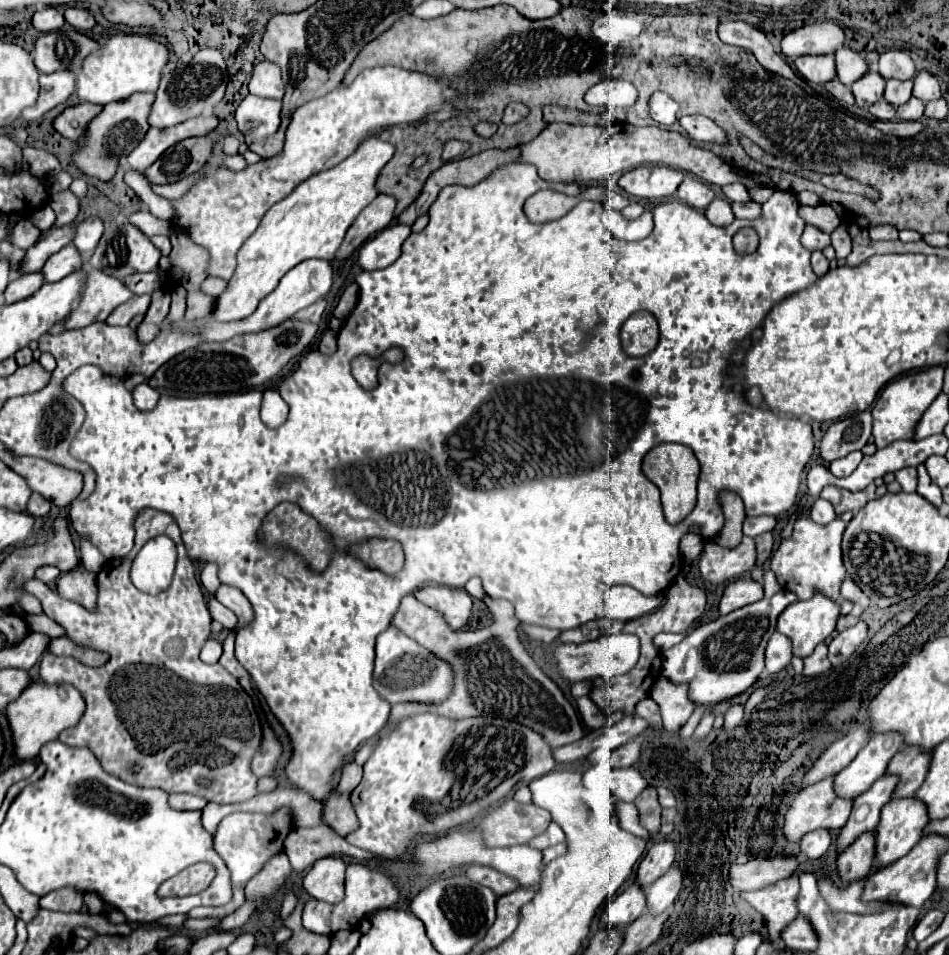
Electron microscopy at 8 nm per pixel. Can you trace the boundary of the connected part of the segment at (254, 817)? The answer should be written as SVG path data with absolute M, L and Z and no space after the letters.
M283 808L279 812L275 812L273 816L263 816L263 814L229 814L227 818L221 820L215 836L213 836L213 848L215 852L225 860L229 872L231 872L231 880L233 880L233 900L227 906L201 906L201 908L193 908L189 912L191 918L207 918L207 916L227 916L231 912L235 912L243 902L245 902L245 894L243 888L249 882L249 878L253 874L257 874L263 864L275 854L279 852L279 848L283 846L285 836L291 830L291 822L289 822L289 812Z

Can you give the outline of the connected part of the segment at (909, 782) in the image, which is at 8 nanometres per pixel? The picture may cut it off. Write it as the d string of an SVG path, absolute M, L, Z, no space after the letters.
M905 746L891 758L887 772L901 776L893 796L913 796L915 790L919 790L931 766L931 756L933 750L931 754L919 754L919 750L911 750L911 746Z

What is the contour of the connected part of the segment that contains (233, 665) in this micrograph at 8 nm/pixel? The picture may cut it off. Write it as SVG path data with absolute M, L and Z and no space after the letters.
M229 632L229 636L223 640L223 656L221 656L221 664L223 664L223 668L227 670L227 672L231 672L237 680L239 680L239 684L245 688L245 692L247 694L253 694L253 684L251 684L251 678L249 678L249 674L247 674L247 670L237 662L237 658L235 658L235 632Z

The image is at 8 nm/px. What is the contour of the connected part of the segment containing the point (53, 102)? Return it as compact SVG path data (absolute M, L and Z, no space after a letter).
M69 70L41 74L39 82L41 82L41 92L39 92L37 104L33 108L23 110L21 114L27 122L43 118L49 110L63 104L75 92L75 72L69 72Z

